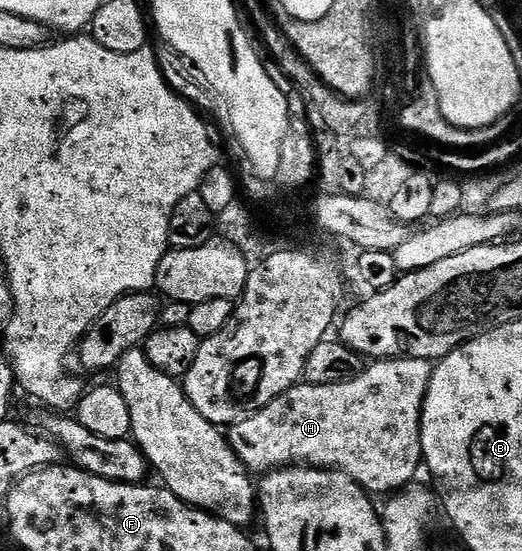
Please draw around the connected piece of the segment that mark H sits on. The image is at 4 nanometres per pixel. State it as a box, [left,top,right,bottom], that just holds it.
[229,358,435,496]

